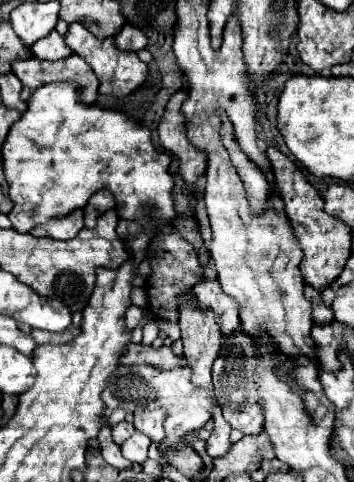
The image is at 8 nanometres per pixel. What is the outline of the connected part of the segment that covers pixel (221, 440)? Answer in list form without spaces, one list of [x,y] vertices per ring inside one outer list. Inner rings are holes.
[[[215,404],[215,408],[213,408],[213,422],[215,422],[213,432],[205,444],[207,444],[207,454],[211,458],[219,458],[219,456],[225,456],[225,450],[229,450],[229,446],[231,446],[231,442],[229,442],[231,426],[223,420],[219,404]]]

